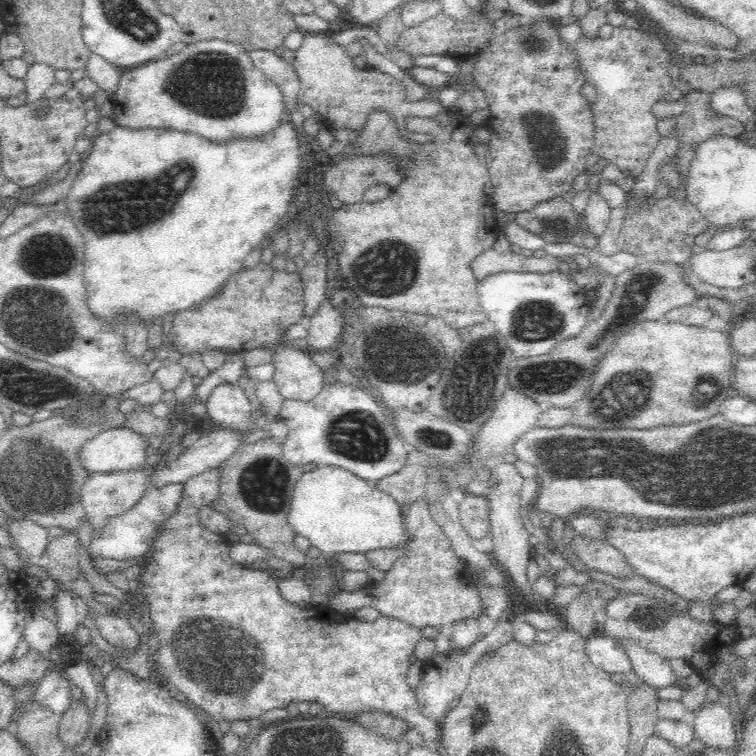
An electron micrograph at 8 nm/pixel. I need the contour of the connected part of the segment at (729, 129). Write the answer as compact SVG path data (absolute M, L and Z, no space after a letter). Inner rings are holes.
M684 90L684 96L686 96L686 100L688 100L688 110L686 110L680 118L676 118L678 122L676 122L676 134L674 134L674 136L678 136L676 140L678 140L680 148L678 148L676 156L672 158L674 168L676 168L678 176L680 176L680 186L682 186L682 188L686 188L686 178L688 178L690 162L694 160L694 154L696 154L698 148L700 148L700 142L706 142L708 138L712 138L714 132L720 132L720 134L732 136L732 138L746 136L746 128L744 128L738 120L734 120L734 118L724 118L724 116L722 116L722 118L718 118L718 120L710 120L710 116L714 116L714 112L710 110L710 104L708 104L710 94L700 92L700 90L698 90L698 92L694 92L694 90Z

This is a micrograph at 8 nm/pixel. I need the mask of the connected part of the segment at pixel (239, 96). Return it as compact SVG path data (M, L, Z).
M220 40L196 42L186 46L180 54L126 70L120 76L112 104L122 108L122 118L116 116L116 124L122 130L170 130L174 134L198 134L216 144L234 144L240 140L264 142L272 138L276 130L280 130L280 126L284 126L288 120L282 92L274 82L264 78L262 72L254 68L254 62L250 60L244 46Z

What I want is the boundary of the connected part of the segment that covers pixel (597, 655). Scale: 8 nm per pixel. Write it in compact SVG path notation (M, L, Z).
M594 634L594 638L586 642L586 654L594 666L606 670L614 678L632 670L632 660L624 648L600 634Z

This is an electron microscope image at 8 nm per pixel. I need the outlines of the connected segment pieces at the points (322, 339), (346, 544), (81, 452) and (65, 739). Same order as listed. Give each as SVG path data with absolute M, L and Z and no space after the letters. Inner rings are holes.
M328 300L322 302L322 308L314 312L308 320L308 350L310 352L330 352L334 344L340 342L340 332L344 326L342 314L330 306Z
M318 466L314 472L304 472L304 476L296 484L288 520L290 520L290 526L296 530L296 534L302 534L304 538L310 540L312 552L316 552L320 560L330 560L336 554L368 554L366 550L374 550L374 548L378 550L396 548L394 554L402 558L404 554L408 554L408 550L416 540L408 530L408 526L404 524L406 518L402 516L402 510L392 496L378 490L376 484L364 482L362 478L350 474L348 470L342 470L336 466Z
M128 426L102 430L96 434L96 438L90 438L78 446L76 462L80 462L80 466L90 474L142 468L148 464L144 458L142 432L134 432Z
M74 704L72 708L68 708L60 720L60 728L58 728L58 740L66 750L76 748L78 744L84 742L86 734L90 728L90 712L86 704Z

